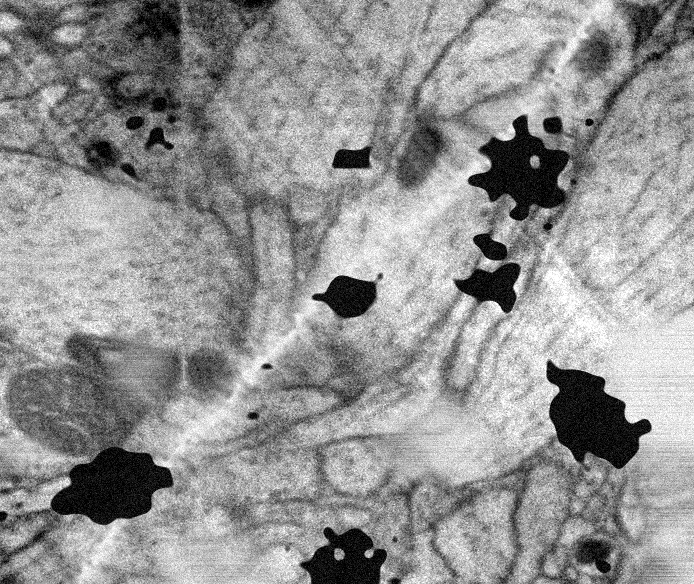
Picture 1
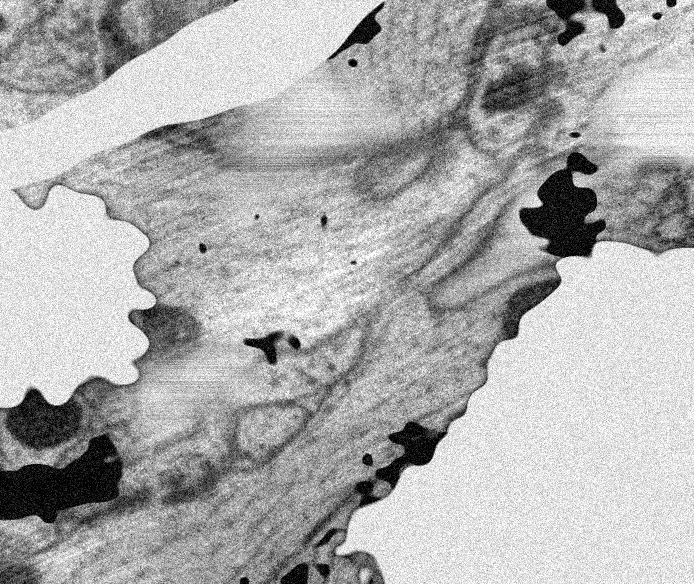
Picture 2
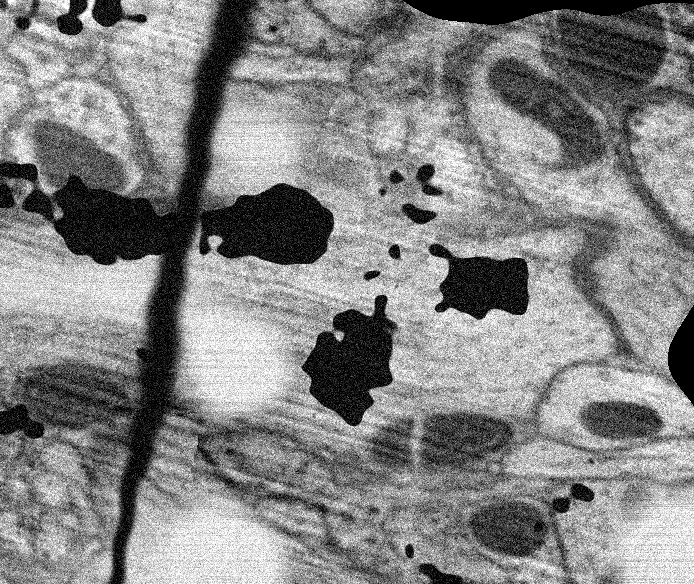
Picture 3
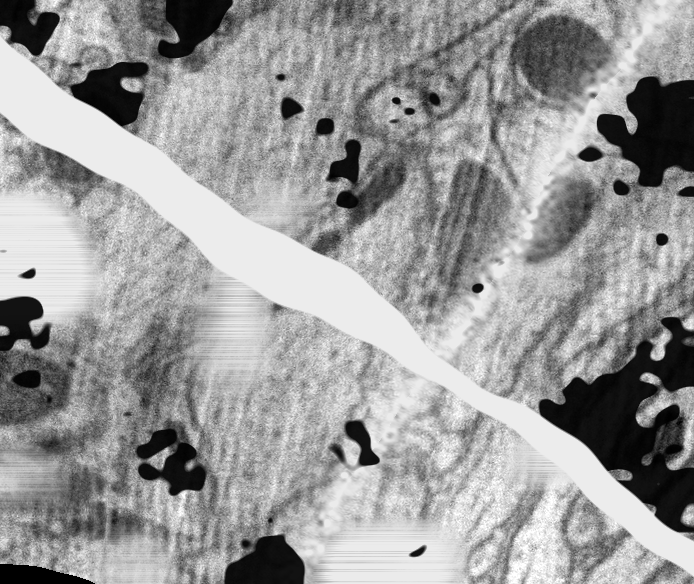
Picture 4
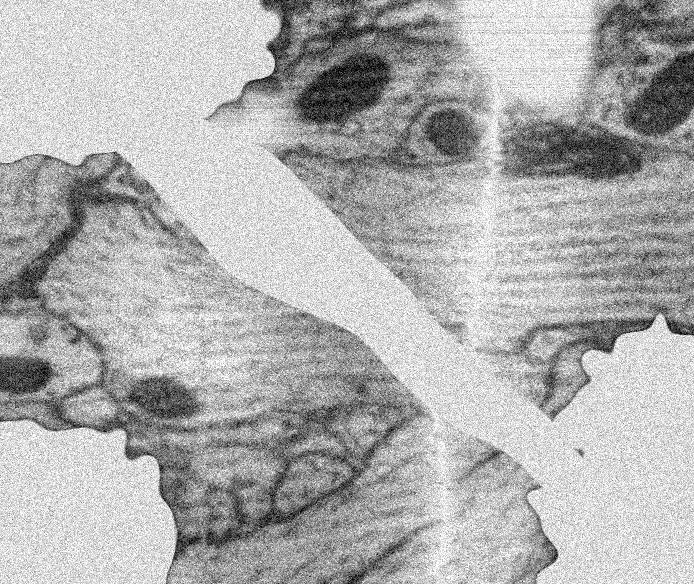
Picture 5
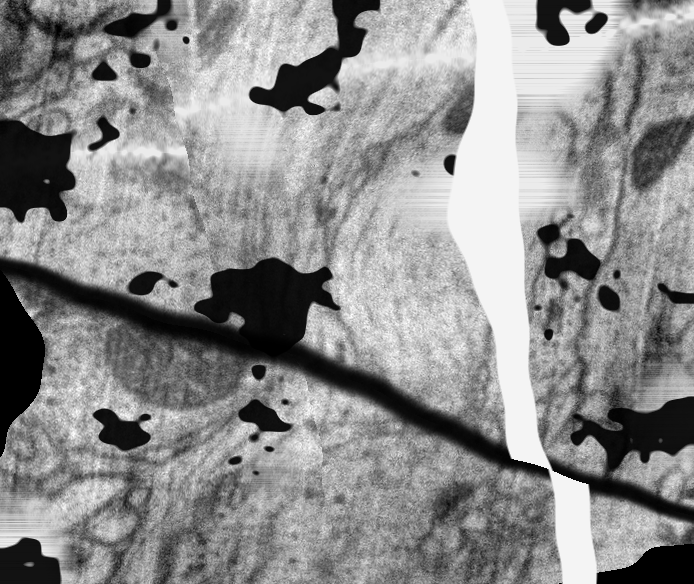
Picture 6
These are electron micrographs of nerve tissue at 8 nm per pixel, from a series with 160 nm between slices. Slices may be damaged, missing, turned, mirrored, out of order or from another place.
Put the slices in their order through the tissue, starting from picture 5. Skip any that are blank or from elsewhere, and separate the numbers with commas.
5, 3, 2, 1, 6, 4

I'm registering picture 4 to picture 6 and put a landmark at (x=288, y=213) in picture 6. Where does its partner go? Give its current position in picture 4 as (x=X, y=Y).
(x=197, y=265)

